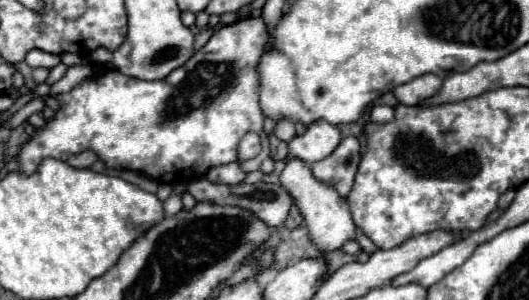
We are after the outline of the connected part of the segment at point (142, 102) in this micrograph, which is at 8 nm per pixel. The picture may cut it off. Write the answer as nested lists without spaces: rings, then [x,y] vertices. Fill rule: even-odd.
[[[245,17],[245,19],[239,19],[237,23],[233,25],[223,25],[217,33],[213,33],[213,37],[205,43],[203,49],[199,49],[193,57],[191,57],[191,67],[179,67],[177,71],[171,71],[165,79],[159,79],[159,81],[141,81],[141,79],[133,79],[133,77],[127,77],[127,75],[121,75],[121,71],[113,69],[109,73],[103,73],[99,77],[91,77],[87,81],[83,81],[81,85],[77,85],[75,89],[71,89],[69,93],[61,93],[57,95],[57,101],[61,103],[61,111],[57,111],[57,117],[47,121],[47,127],[37,131],[19,151],[19,171],[23,173],[33,173],[37,169],[37,165],[47,159],[47,157],[53,157],[53,159],[61,159],[65,161],[69,155],[75,155],[75,153],[81,153],[85,149],[93,149],[97,153],[97,157],[101,161],[105,161],[109,167],[115,167],[115,169],[133,169],[133,171],[141,171],[153,179],[157,179],[159,183],[187,183],[187,181],[195,181],[199,177],[205,177],[207,171],[211,167],[219,167],[219,165],[227,165],[227,163],[239,163],[241,169],[245,173],[251,173],[251,171],[259,171],[261,169],[261,163],[269,157],[269,137],[267,133],[263,131],[263,111],[259,107],[259,73],[257,73],[257,63],[261,59],[261,55],[265,53],[265,43],[267,43],[269,35],[267,35],[267,27],[263,23],[261,17]],[[247,131],[255,131],[261,135],[261,143],[263,143],[263,151],[255,157],[255,159],[249,159],[249,161],[239,161],[237,159],[237,145],[241,141],[241,137],[247,133]]]

